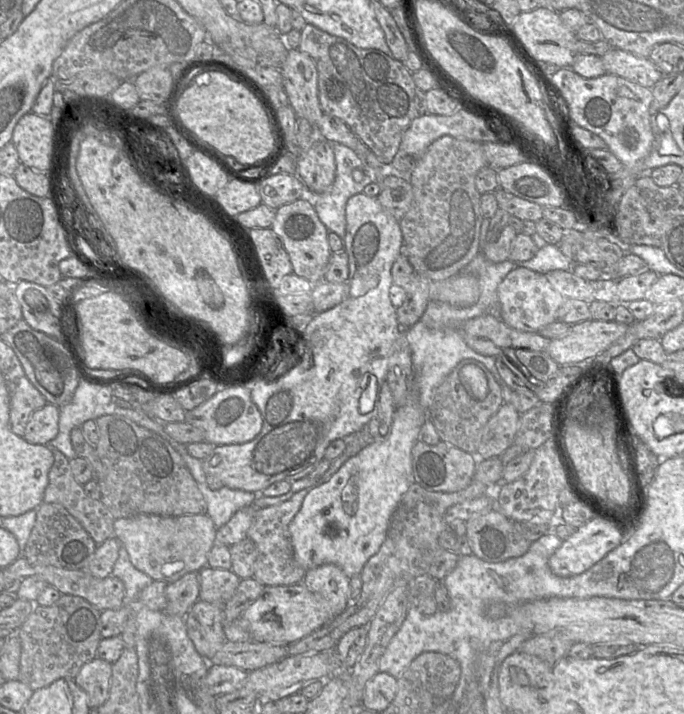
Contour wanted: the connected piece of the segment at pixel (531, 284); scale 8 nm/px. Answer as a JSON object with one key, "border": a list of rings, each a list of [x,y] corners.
{"border":[[[524,267],[510,271],[497,288],[501,303],[501,320],[511,328],[525,332],[538,332],[557,320],[557,312],[566,298],[549,283],[545,274]]]}

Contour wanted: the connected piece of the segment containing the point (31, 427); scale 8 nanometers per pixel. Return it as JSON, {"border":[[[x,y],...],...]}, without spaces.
{"border":[[[46,403],[31,414],[23,438],[31,444],[47,445],[58,434],[58,420],[59,407]]]}

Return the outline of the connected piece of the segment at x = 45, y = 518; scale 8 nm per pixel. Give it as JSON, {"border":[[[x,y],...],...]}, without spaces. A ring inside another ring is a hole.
{"border":[[[42,503],[36,509],[36,521],[25,546],[23,556],[33,564],[55,566],[67,570],[86,570],[97,544],[81,524],[62,506]]]}

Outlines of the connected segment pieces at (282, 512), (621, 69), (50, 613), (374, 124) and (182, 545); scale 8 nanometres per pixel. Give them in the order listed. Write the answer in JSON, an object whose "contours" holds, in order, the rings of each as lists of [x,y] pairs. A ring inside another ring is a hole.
{"contours":[[[[309,489],[295,493],[284,503],[265,508],[258,508],[247,538],[255,542],[258,556],[255,561],[254,579],[264,586],[288,586],[303,581],[306,570],[296,561],[289,525],[301,508]]],[[[612,48],[601,59],[606,74],[620,76],[646,88],[652,88],[663,78],[649,57],[642,58],[624,50]]],[[[61,595],[51,606],[36,606],[17,630],[21,641],[21,656],[19,664],[19,681],[36,691],[50,685],[59,679],[74,679],[83,665],[96,657],[101,637],[101,612],[90,603],[78,596]]],[[[308,23],[301,31],[301,40],[298,49],[307,53],[315,62],[318,72],[318,98],[323,114],[334,116],[342,120],[349,127],[349,129],[376,155],[382,165],[388,168],[395,156],[399,153],[402,135],[408,129],[411,122],[414,119],[426,114],[425,93],[417,88],[412,79],[412,74],[404,67],[402,62],[385,55],[379,50],[359,49],[347,41],[332,36]]],[[[135,515],[114,521],[114,537],[129,554],[133,566],[153,581],[173,583],[187,573],[207,566],[208,554],[215,545],[217,528],[207,515],[179,517]]]]}

